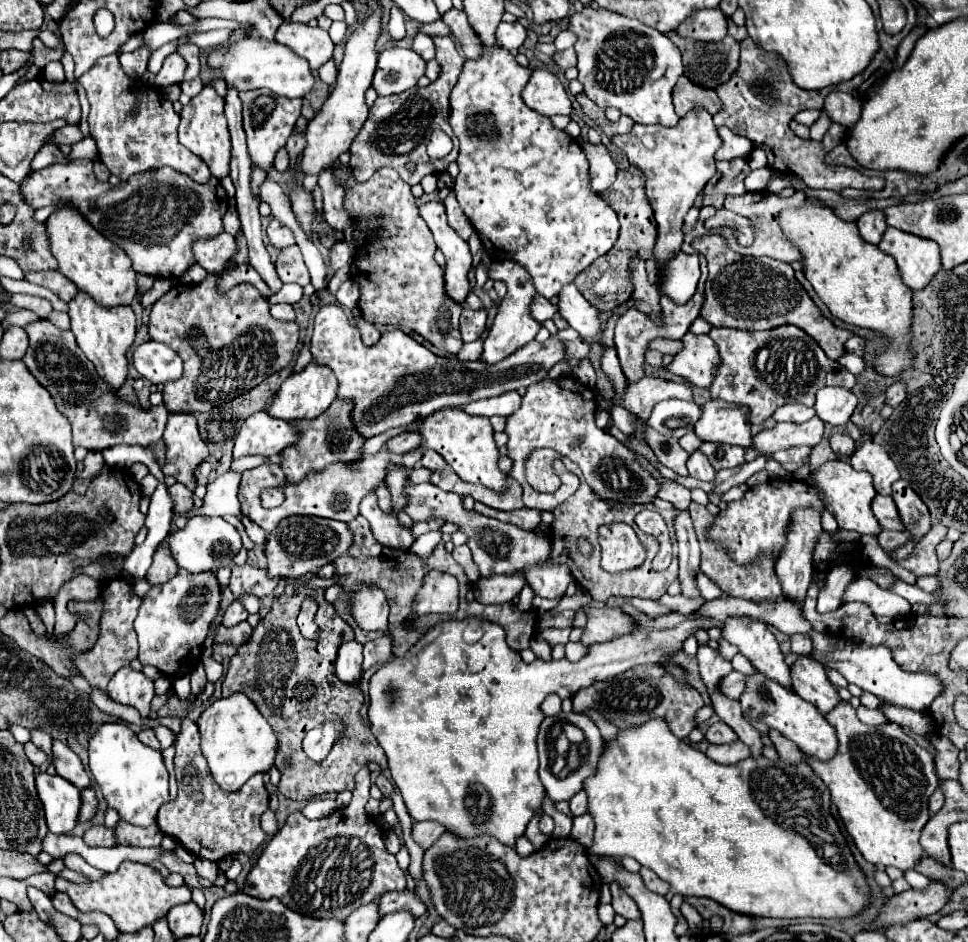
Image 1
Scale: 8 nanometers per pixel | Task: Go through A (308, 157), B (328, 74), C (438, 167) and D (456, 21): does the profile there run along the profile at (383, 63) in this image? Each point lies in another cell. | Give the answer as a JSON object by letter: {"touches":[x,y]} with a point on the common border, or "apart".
{"A":{"touches":[375,69]},"B":"apart","C":{"touches":[398,93]},"D":"apart"}

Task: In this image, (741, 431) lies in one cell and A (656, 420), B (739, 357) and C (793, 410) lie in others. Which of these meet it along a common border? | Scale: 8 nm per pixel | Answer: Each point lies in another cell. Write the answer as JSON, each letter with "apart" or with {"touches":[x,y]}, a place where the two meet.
{"A":{"touches":[698,419]},"B":{"touches":[735,404]},"C":"apart"}

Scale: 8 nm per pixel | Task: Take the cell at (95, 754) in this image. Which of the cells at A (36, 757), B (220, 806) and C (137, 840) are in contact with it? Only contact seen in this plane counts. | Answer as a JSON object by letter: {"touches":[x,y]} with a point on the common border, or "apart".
{"A":"apart","B":{"touches":[158,811]},"C":{"touches":[136,825]}}

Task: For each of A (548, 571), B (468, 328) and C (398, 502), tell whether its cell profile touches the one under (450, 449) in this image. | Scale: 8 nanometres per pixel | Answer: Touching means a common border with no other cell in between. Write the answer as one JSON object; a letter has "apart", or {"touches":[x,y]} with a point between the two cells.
{"A":"apart","B":"apart","C":"apart"}

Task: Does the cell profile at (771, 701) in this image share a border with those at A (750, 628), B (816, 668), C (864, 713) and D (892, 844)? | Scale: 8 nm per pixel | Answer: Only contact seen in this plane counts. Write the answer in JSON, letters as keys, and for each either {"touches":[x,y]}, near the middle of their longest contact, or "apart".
{"A":{"touches":[773,679]},"B":{"touches":[807,701]},"C":"apart","D":{"touches":[836,738]}}

